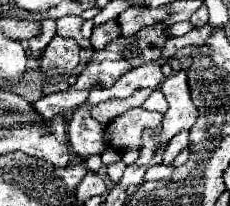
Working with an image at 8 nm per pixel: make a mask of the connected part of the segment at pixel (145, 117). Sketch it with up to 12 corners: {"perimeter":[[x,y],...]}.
{"perimeter":[[132,108],[104,128],[116,152],[140,150],[144,130],[160,132],[162,114]]}

